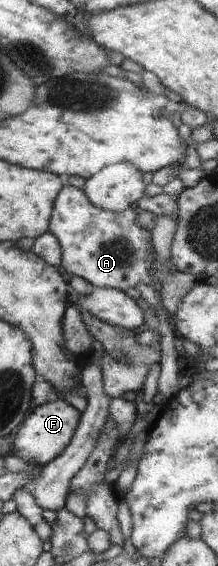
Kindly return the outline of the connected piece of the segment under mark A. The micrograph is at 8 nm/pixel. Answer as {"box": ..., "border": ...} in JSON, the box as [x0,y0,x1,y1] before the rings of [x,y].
{"box":[48,182,178,291],"border":[[[64,182],[62,191],[54,201],[48,232],[58,240],[62,250],[61,270],[65,275],[76,275],[93,287],[110,287],[127,291],[140,284],[162,289],[169,273],[176,271],[174,263],[161,263],[151,255],[151,231],[138,225],[140,211],[148,210],[157,215],[178,215],[177,198],[158,194],[154,198],[143,196],[139,205],[130,206],[123,212],[113,212],[94,207],[83,189]]]}

